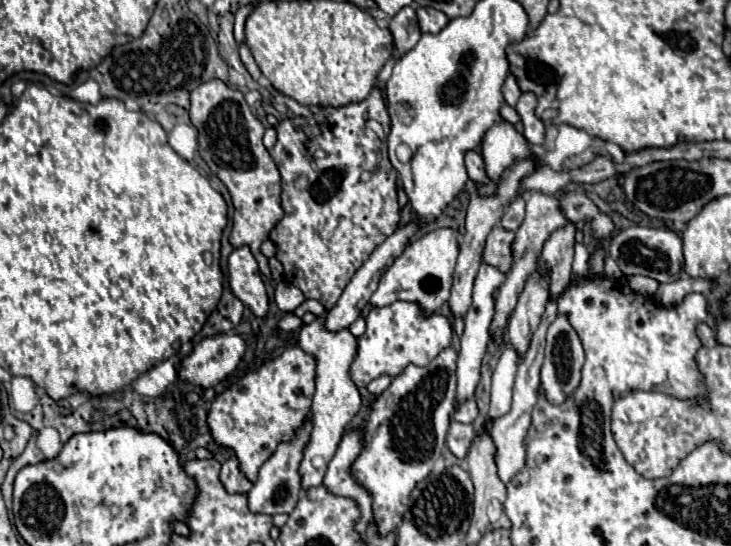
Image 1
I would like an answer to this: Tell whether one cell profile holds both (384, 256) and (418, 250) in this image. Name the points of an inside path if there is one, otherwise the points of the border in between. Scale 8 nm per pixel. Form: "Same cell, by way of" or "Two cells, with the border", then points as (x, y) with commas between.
Two cells, with the border (369, 303), (372, 294), (377, 290), (382, 276), (390, 269), (394, 260), (404, 253), (404, 250), (411, 244), (411, 241), (420, 233)

